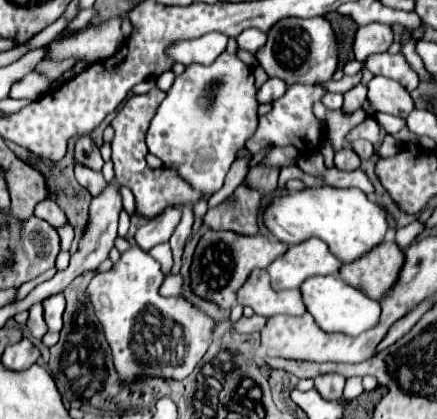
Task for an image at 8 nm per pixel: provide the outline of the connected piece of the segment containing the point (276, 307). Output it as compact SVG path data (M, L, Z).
M255 269L245 285L237 293L237 303L249 305L257 315L273 317L273 315L295 315L307 311L303 303L303 295L299 289L273 291L269 283L269 273Z

